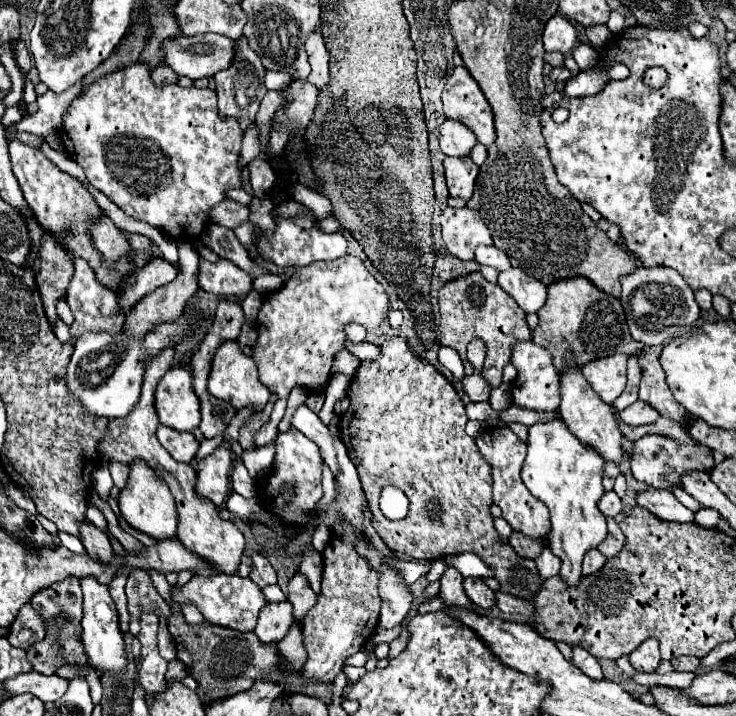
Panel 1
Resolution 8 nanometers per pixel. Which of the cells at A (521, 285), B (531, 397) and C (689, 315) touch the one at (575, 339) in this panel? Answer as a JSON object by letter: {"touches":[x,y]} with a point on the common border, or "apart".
{"A":{"touches":[545,299]},"B":{"touches":[549,352]},"C":{"touches":[627,325]}}

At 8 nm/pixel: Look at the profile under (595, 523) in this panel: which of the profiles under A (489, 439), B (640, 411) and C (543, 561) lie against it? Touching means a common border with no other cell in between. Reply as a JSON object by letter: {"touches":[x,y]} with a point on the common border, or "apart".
{"A":{"touches":[534,495]},"B":"apart","C":{"touches":[556,556]}}

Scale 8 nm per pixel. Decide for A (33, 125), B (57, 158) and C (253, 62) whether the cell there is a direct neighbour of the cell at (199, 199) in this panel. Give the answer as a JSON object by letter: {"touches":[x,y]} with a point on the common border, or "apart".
{"A":{"touches":[67,109]},"B":{"touches":[77,164]},"C":{"touches":[226,116]}}

